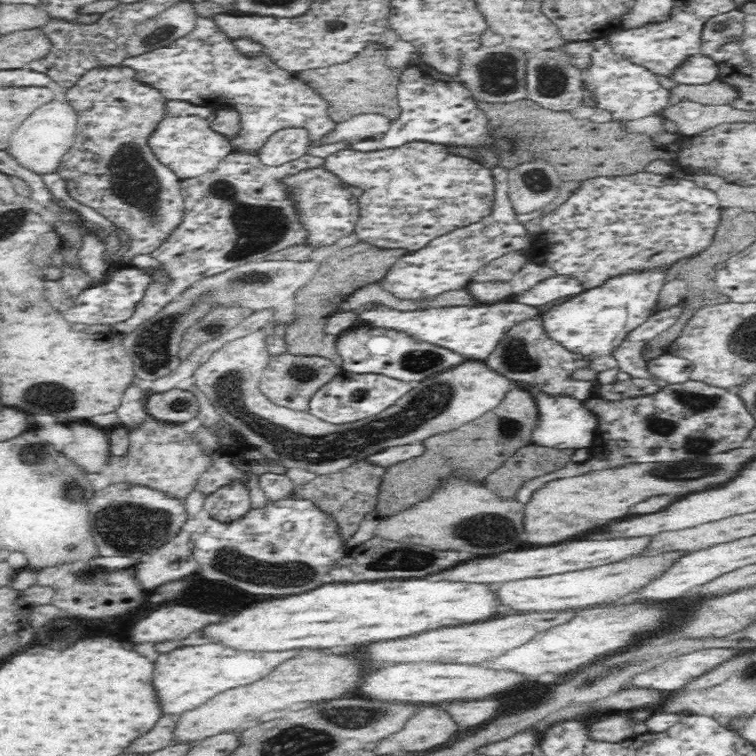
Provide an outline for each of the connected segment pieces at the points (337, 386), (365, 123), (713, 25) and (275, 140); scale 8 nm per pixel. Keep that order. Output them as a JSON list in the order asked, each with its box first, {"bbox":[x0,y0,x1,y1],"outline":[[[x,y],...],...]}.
[{"bbox":[306,372,414,425],"outline":[[[341,372],[337,378],[321,386],[310,398],[306,412],[324,421],[327,425],[343,425],[354,421],[364,420],[382,412],[394,404],[398,398],[408,392],[414,383],[402,382],[376,374],[350,374]]]},{"bbox":[322,114,392,144],"outline":[[[359,114],[351,119],[337,123],[336,130],[328,137],[322,138],[325,144],[340,142],[340,140],[365,141],[377,139],[386,134],[392,126],[392,121],[382,114]]]},{"bbox":[700,8,744,57],"outline":[[[740,8],[708,18],[701,32],[700,54],[708,57],[720,46],[741,38],[744,21]]]},{"bbox":[258,128,309,166],"outline":[[[280,128],[266,138],[259,149],[258,160],[266,166],[280,166],[296,160],[308,152],[309,140],[304,129]]]}]

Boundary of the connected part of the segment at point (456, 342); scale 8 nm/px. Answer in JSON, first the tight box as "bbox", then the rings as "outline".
{"bbox":[356,302,512,360],"outline":[[[374,302],[357,311],[356,317],[382,328],[395,328],[418,340],[443,346],[465,356],[485,360],[509,333],[512,322],[504,320],[504,302],[492,306],[444,306],[430,310],[400,311]]]}

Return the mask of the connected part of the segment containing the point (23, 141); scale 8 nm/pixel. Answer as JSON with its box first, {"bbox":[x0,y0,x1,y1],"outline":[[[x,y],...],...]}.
{"bbox":[7,94,79,174],"outline":[[[60,94],[50,102],[35,108],[32,114],[11,134],[7,152],[24,166],[38,174],[57,170],[60,160],[74,144],[79,118],[74,107]]]}

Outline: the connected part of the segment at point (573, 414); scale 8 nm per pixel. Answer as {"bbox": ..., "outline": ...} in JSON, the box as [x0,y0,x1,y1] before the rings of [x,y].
{"bbox":[532,393,597,452],"outline":[[[542,393],[535,394],[539,406],[539,422],[533,428],[532,440],[535,444],[549,447],[550,450],[574,452],[578,448],[589,448],[597,430],[597,420],[583,401],[572,397],[550,397]]]}

